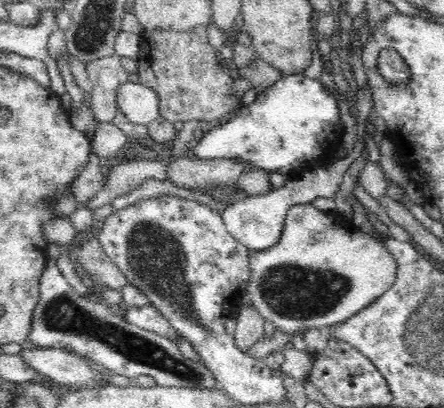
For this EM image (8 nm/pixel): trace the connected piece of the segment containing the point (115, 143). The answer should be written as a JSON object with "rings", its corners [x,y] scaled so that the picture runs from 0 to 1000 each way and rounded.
{"rings":[[[223,299],[209,346],[205,346],[205,370],[221,387],[259,395],[279,365],[282,336],[275,316],[252,299]]]}

